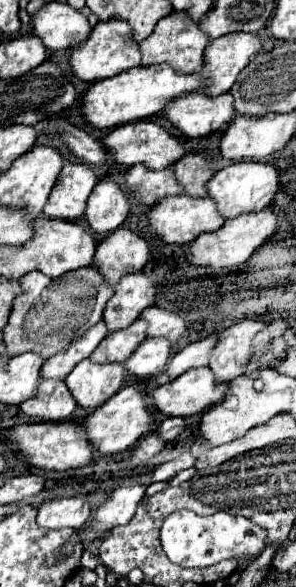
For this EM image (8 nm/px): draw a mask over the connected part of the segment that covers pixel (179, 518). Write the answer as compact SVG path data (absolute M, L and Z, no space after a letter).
M193 511L171 513L161 527L161 545L167 557L181 567L205 567L215 565L223 559L235 559L237 571L245 569L253 559L257 559L267 543L267 531L255 525L251 519L229 513L215 513L209 517L199 517Z

